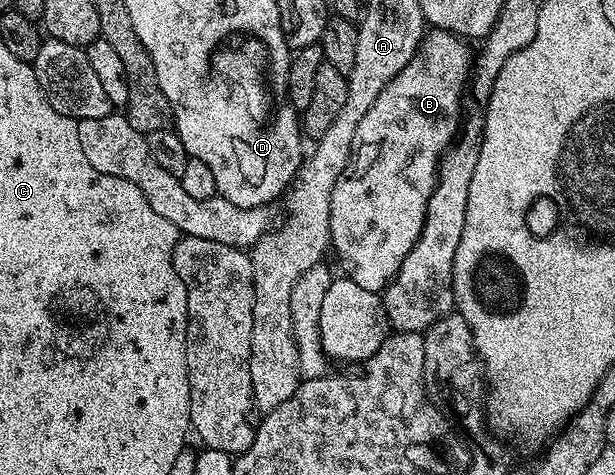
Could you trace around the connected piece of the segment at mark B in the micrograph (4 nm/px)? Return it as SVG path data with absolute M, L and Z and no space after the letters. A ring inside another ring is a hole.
M431 29L414 58L376 96L376 104L368 108L364 120L356 127L350 159L344 172L340 172L340 180L336 180L336 188L332 188L330 244L346 269L345 277L360 284L360 288L385 290L420 236L426 205L438 181L438 159L460 130L462 93L467 93L472 73L470 46L467 39L448 30Z

